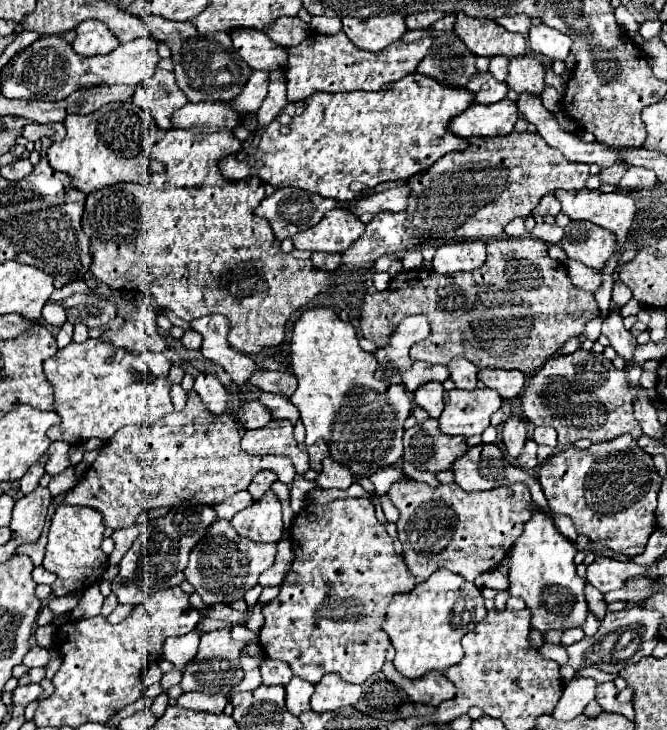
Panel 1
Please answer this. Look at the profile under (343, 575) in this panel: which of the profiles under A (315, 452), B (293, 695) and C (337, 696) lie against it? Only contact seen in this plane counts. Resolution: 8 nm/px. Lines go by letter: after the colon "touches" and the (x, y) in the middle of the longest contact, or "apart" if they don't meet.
A: apart
B: touches (304, 679)
C: touches (339, 678)

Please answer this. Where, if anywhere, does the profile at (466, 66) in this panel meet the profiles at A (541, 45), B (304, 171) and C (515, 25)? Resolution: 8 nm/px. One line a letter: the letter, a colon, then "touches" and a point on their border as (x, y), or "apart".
A: apart
B: touches (439, 81)
C: apart

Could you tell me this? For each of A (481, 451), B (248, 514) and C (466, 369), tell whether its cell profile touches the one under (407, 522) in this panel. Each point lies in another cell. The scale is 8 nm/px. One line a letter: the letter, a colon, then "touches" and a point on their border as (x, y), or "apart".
A: touches (493, 487)
B: apart
C: apart

